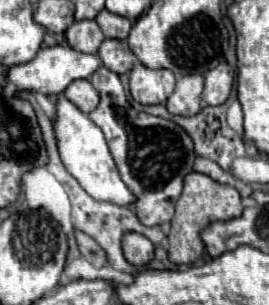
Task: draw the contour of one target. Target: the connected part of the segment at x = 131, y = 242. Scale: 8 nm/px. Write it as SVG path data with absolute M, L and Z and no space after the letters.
M126 233L122 239L122 249L126 261L136 267L148 265L154 259L154 245L144 235L138 233Z

